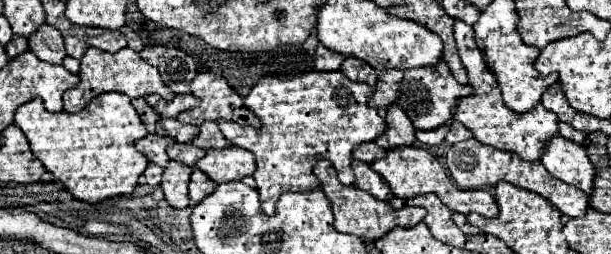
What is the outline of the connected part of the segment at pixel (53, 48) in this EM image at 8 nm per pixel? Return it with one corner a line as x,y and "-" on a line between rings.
43,23
35,33
29,35
29,49
47,63
61,63
67,55
61,33
47,23

